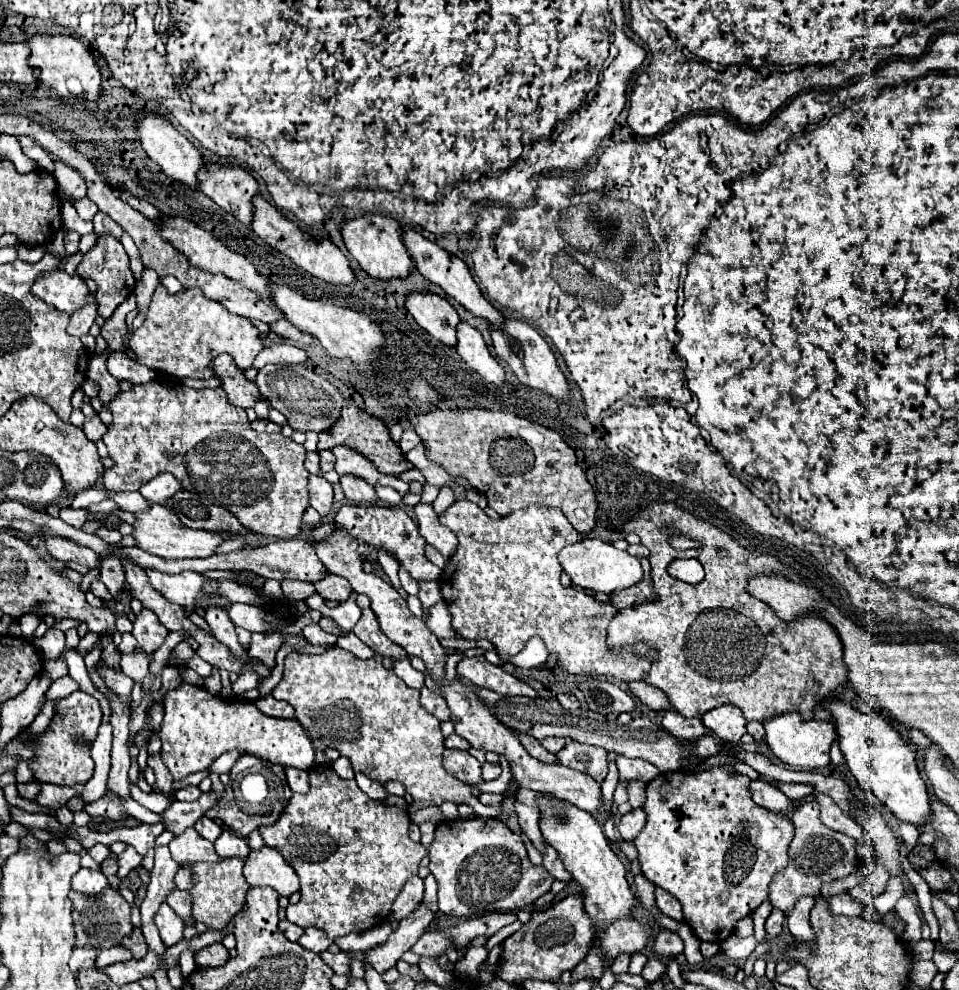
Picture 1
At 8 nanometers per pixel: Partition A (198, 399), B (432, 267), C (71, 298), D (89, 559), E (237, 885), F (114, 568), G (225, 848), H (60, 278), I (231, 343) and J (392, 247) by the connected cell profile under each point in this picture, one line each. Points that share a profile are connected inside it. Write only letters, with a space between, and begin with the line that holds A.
A
B
C H
D
E
F
G
I
J

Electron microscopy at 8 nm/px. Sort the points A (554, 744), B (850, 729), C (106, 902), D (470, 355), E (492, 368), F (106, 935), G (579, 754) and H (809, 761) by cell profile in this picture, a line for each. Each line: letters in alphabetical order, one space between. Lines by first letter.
A
B
C F
D E
G
H

